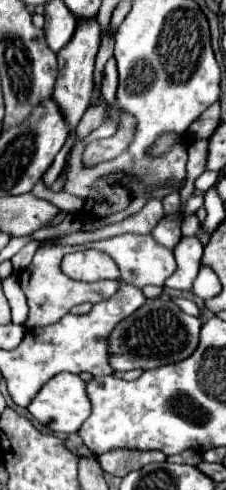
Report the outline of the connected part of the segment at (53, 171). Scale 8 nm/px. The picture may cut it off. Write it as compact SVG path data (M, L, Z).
M73 130L73 134L71 134L71 136L67 138L62 149L56 155L54 162L47 170L47 172L44 174L43 181L45 183L45 186L47 186L48 189L50 189L53 183L57 180L59 173L63 169L63 165L65 163L65 157L69 152L69 150L73 148L73 144L75 144L75 140L77 140L77 132Z

